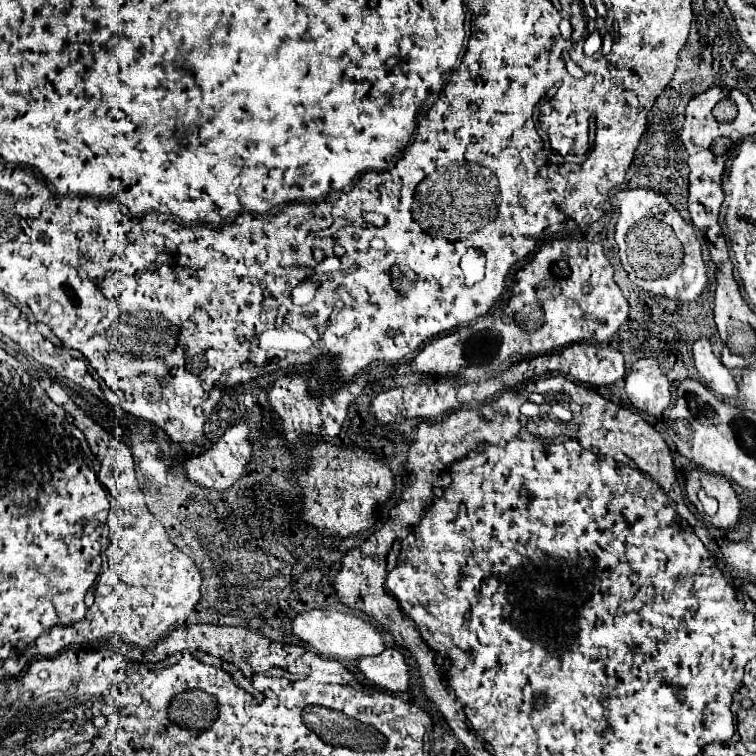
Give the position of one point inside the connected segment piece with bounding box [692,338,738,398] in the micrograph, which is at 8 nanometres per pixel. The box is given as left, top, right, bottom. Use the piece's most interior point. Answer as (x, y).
(715, 375)

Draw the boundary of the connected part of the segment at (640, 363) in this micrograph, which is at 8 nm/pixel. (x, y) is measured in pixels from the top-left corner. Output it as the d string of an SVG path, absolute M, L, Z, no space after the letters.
M654 358L636 360L624 384L628 400L642 412L660 416L670 404L670 382Z

